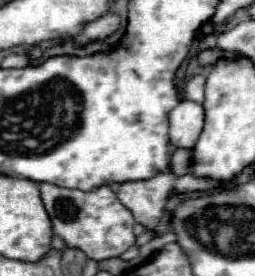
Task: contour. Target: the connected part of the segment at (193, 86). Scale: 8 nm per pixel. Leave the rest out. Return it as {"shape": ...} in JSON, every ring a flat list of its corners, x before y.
{"shape":[[199,73,199,75,195,75,187,85,185,85,185,89,183,89,183,93,185,93,185,99,191,99,191,101,195,101,195,103,203,103,203,89,205,89,205,73]]}

